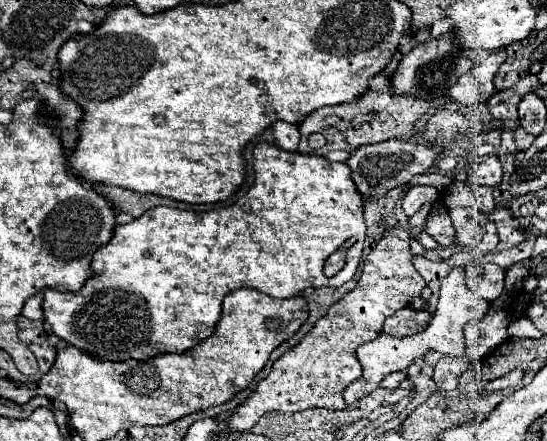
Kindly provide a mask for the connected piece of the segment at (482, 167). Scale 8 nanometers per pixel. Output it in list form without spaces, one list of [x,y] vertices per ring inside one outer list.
[[[496,154],[484,156],[482,162],[474,168],[474,172],[470,174],[470,184],[488,184],[488,186],[496,186],[502,182],[502,164],[498,160]]]

